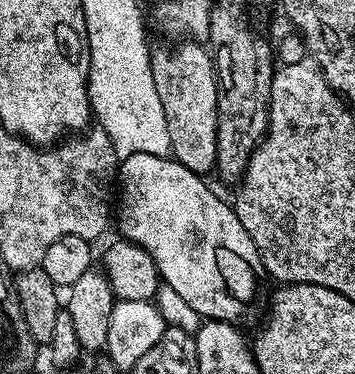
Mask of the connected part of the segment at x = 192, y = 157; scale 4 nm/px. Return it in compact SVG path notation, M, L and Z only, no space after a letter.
M199 41L177 42L180 42L177 46L160 46L151 51L152 75L158 88L158 100L162 100L162 112L166 112L171 157L190 168L190 172L204 176L215 167L218 152L216 68L211 53Z

